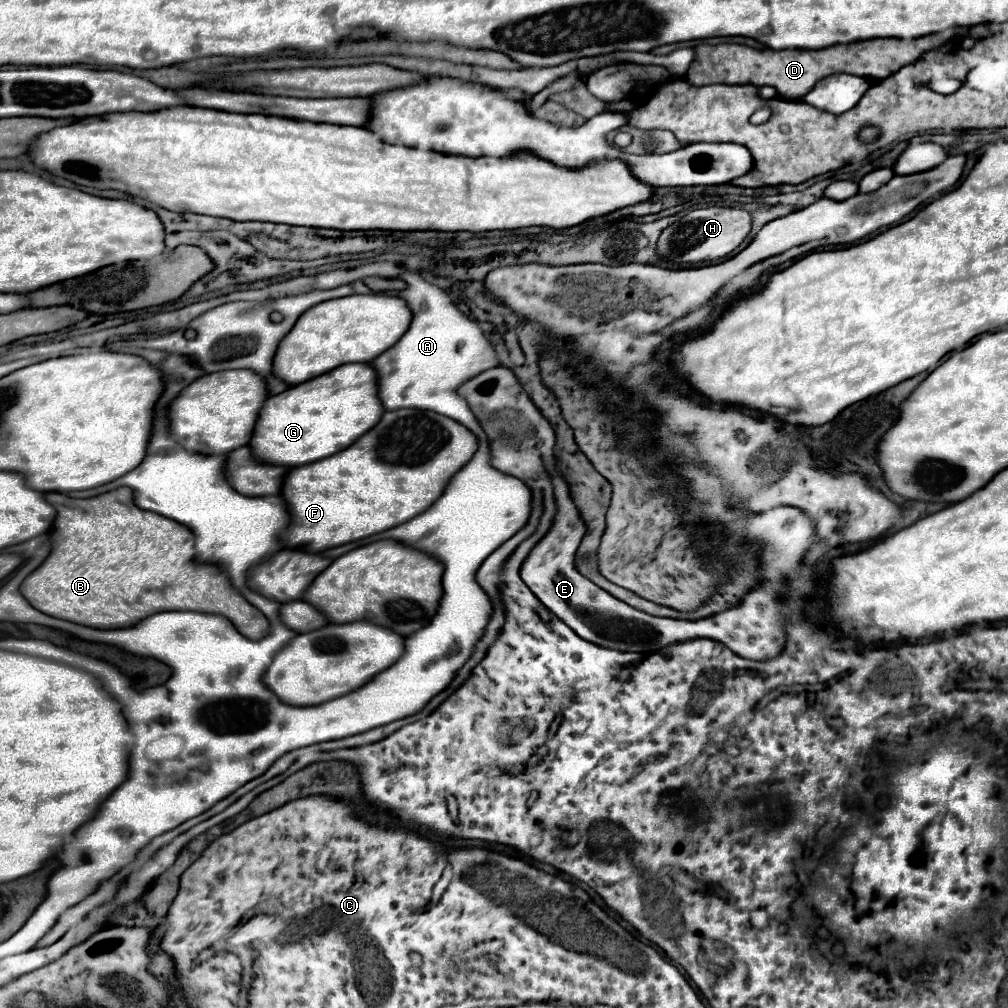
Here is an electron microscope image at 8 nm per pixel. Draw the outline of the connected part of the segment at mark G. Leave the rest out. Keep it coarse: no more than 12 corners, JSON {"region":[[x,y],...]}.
{"region":[[372,364],[268,396],[250,446],[302,466],[384,412]]}

